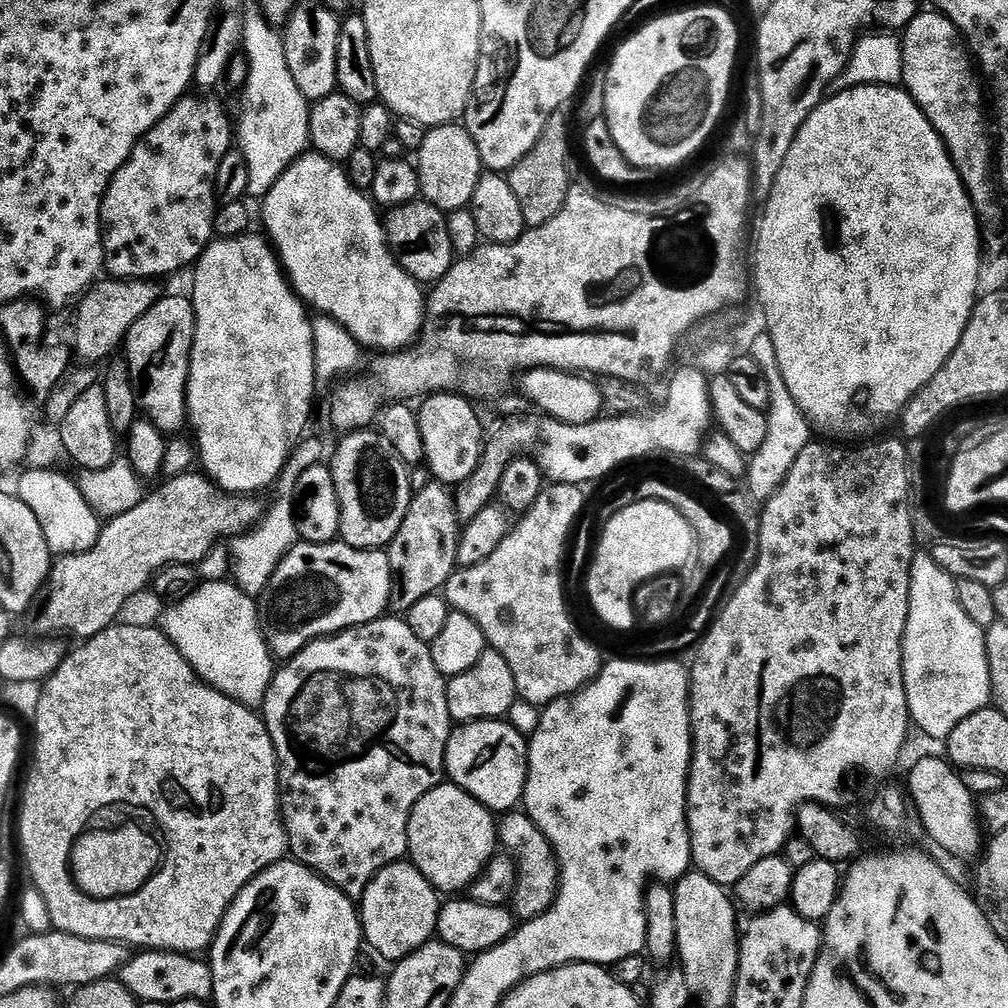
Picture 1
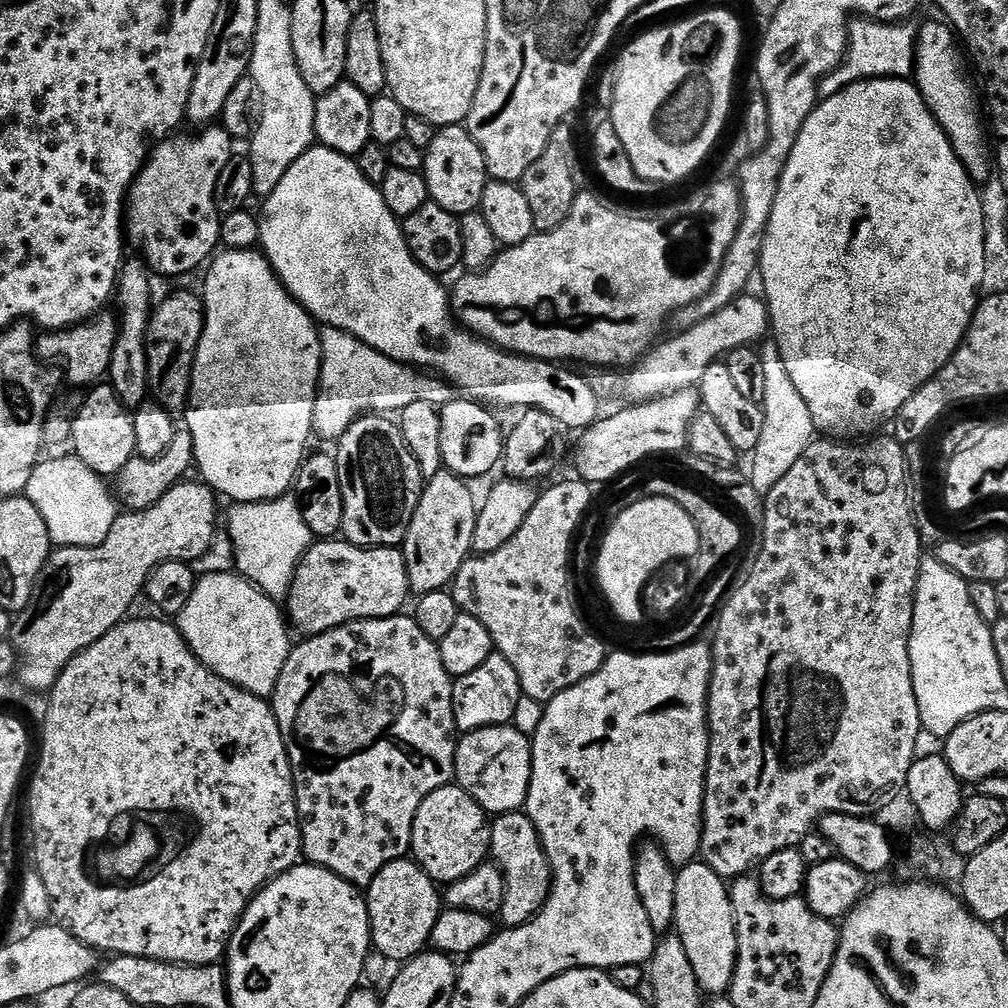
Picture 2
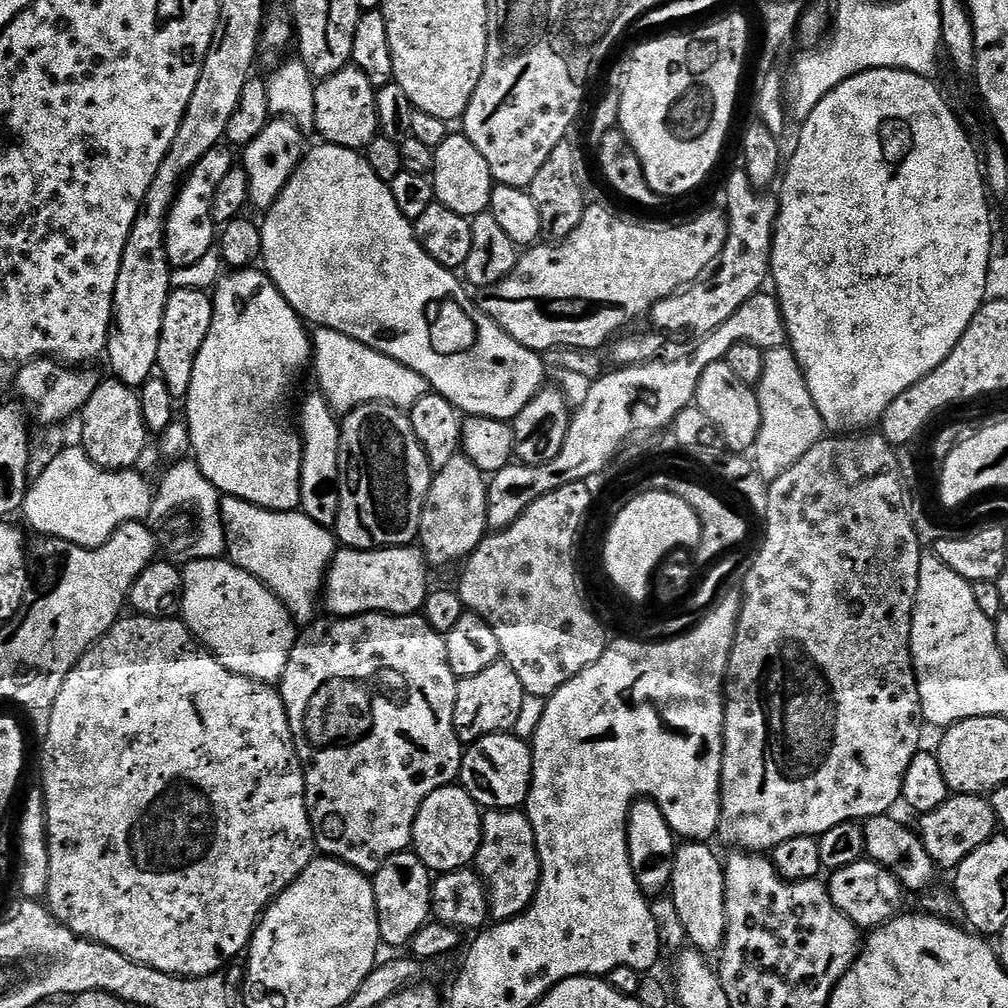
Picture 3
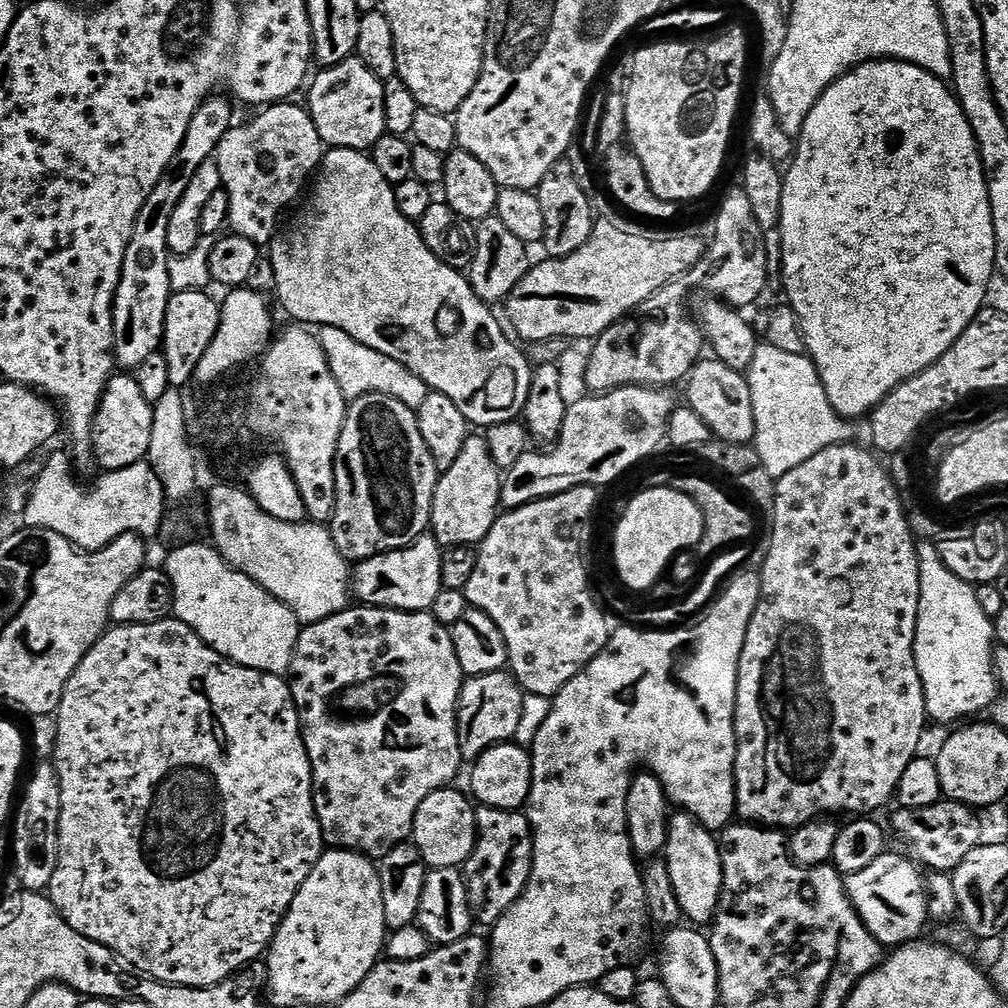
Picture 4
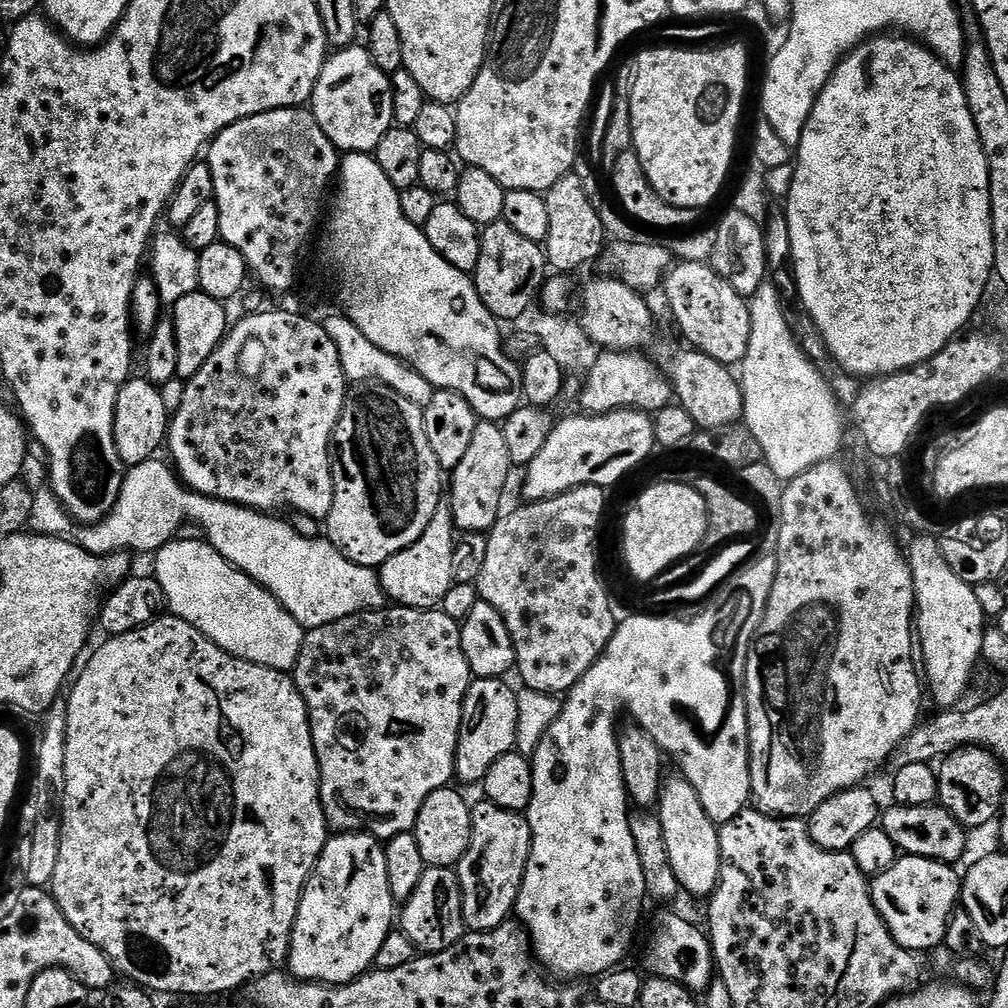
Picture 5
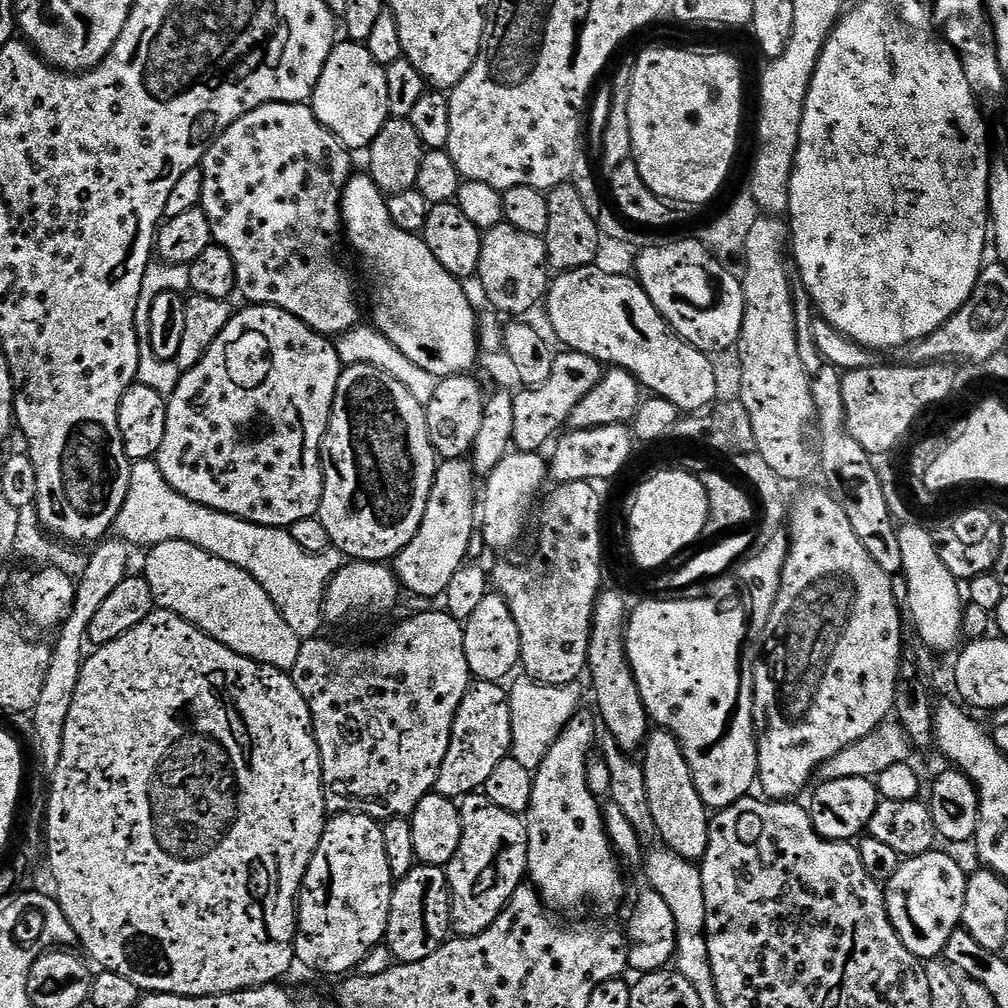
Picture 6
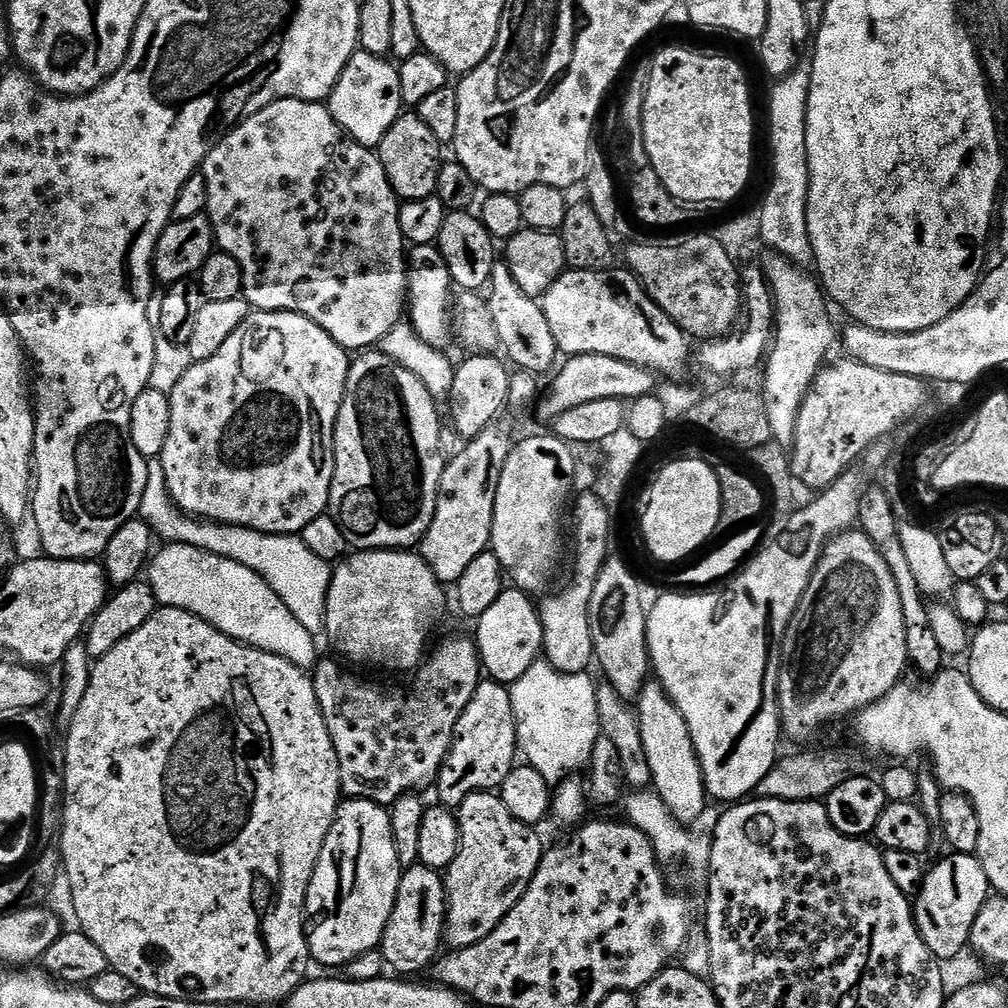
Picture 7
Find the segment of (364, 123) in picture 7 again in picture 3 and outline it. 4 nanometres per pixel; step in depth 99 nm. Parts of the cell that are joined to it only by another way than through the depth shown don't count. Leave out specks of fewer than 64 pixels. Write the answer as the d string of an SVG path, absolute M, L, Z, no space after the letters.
M354 66L338 70L338 74L319 81L314 94L316 132L319 139L343 148L367 149L369 142L380 131L376 94L377 89L370 78L366 78L366 74L362 74L362 70Z

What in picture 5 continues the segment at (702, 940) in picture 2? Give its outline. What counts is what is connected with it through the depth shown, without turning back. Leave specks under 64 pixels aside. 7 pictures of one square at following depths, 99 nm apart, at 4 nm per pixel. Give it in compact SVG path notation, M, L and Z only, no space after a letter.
M673 774L663 781L658 801L658 815L662 826L662 838L666 838L666 854L670 854L670 866L678 878L681 889L692 896L711 897L716 889L718 874L720 873L720 834L716 823L706 814L694 786L686 777Z

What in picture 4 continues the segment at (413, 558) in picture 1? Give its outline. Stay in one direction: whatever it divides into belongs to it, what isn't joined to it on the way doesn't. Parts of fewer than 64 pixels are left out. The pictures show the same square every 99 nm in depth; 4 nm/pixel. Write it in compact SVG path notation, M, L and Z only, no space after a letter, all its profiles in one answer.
M469 434L462 446L462 454L454 466L440 474L432 503L431 535L436 537L441 549L464 548L467 544L479 546L490 534L498 513L501 511L500 482L502 469L490 454L487 439L480 434Z

